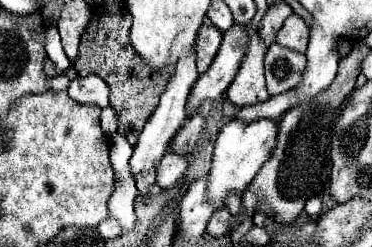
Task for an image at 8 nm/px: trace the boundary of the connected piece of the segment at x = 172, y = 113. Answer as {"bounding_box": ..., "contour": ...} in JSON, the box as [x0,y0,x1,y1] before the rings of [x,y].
{"bounding_box":[130,45,198,175],"contour":[[[194,45],[190,47],[190,51],[186,51],[186,55],[182,55],[182,59],[178,61],[176,65],[176,71],[174,75],[170,77],[168,85],[166,85],[166,91],[162,93],[160,97],[160,105],[156,107],[156,111],[152,113],[152,119],[146,121],[140,137],[138,137],[138,143],[134,145],[134,155],[130,159],[130,169],[132,169],[132,175],[136,175],[138,171],[148,171],[148,169],[154,169],[160,159],[164,157],[166,153],[166,147],[168,147],[168,141],[176,135],[176,131],[182,127],[182,123],[188,119],[188,111],[186,111],[186,103],[188,103],[188,97],[190,97],[190,91],[194,87],[198,79],[198,71],[196,71],[196,51],[194,51]]]}

